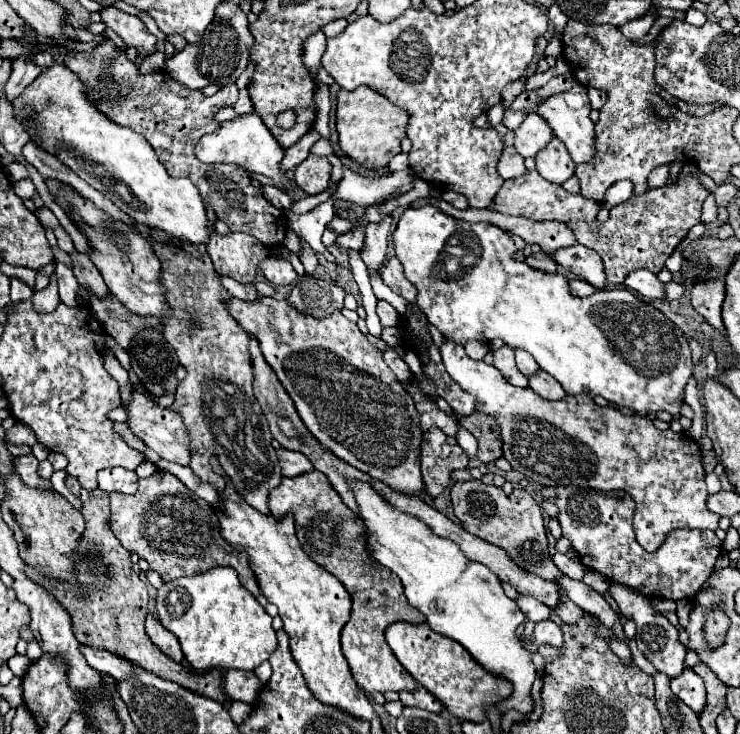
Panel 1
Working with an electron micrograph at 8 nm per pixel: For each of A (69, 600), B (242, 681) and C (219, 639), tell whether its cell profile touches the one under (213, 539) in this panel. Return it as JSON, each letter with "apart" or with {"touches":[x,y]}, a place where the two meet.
{"A":{"touches":[110,527]},"B":"apart","C":{"touches":[214,567]}}

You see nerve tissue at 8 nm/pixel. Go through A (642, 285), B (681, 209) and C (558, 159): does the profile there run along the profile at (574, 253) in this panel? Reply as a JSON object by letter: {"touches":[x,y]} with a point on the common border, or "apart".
{"A":"apart","B":{"touches":[599,257]},"C":"apart"}

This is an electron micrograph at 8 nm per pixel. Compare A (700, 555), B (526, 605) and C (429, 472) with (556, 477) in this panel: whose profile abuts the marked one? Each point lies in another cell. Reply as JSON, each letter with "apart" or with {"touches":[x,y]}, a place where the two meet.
{"A":{"touches":[633,514]},"B":"apart","C":"apart"}

